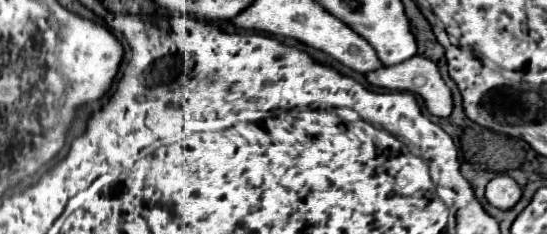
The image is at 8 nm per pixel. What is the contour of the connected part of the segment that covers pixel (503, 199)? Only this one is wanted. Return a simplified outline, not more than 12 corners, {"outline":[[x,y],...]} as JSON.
{"outline":[[497,175],[487,185],[487,199],[511,209],[521,199],[513,177]]}

